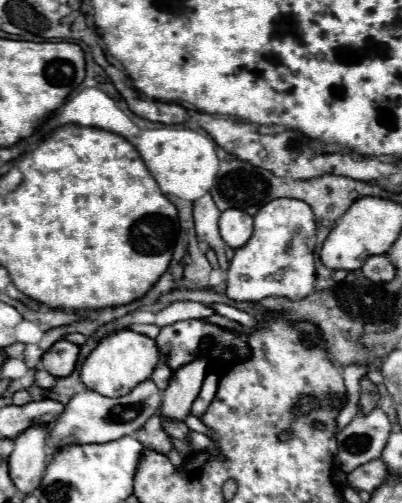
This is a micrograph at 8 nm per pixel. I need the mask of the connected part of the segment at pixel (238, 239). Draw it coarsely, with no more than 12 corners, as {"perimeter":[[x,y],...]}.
{"perimeter":[[236,208],[220,216],[222,240],[242,248],[254,232],[252,216]]}

